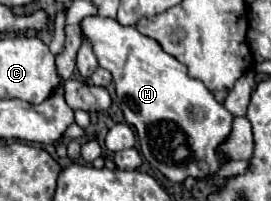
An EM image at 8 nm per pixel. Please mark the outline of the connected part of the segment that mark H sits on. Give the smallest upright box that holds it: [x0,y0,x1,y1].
[81,16,233,182]

